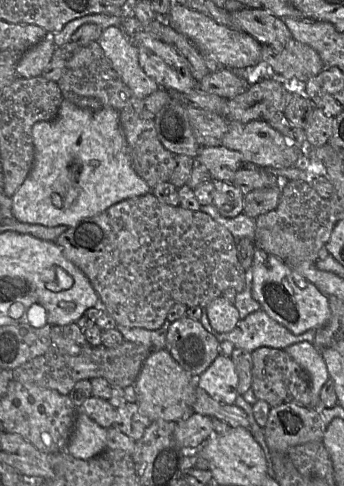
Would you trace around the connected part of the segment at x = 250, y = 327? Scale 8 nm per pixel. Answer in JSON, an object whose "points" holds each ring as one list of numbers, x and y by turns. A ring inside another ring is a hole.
{"points":[[263,309,250,313,240,319,236,327,230,332,213,332,220,341,230,341,236,348,242,348,249,352,260,347,285,349,286,347,309,341,314,343,315,329,295,335,285,326,272,319]]}

